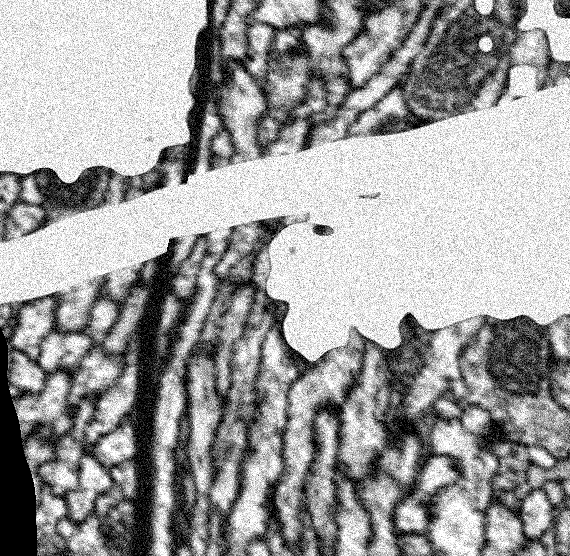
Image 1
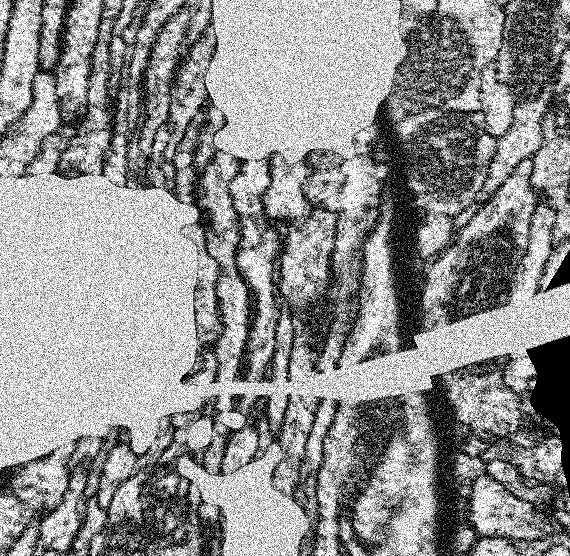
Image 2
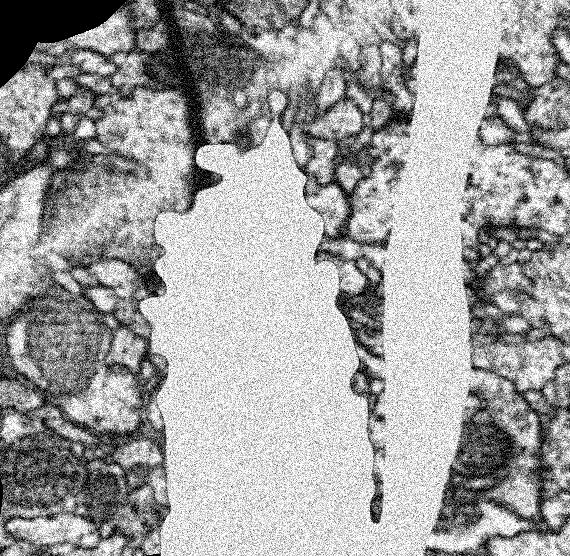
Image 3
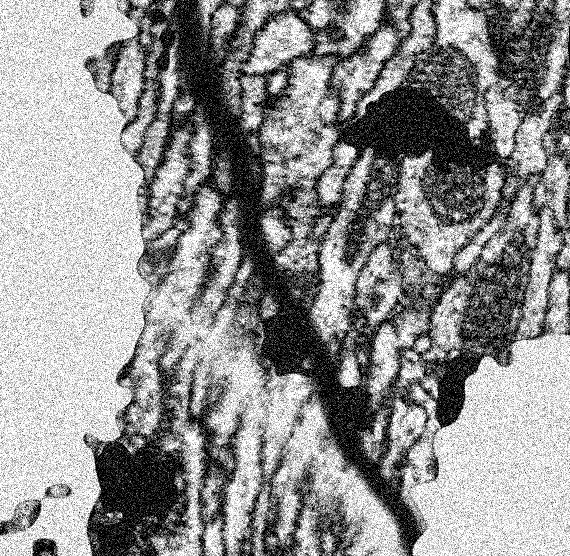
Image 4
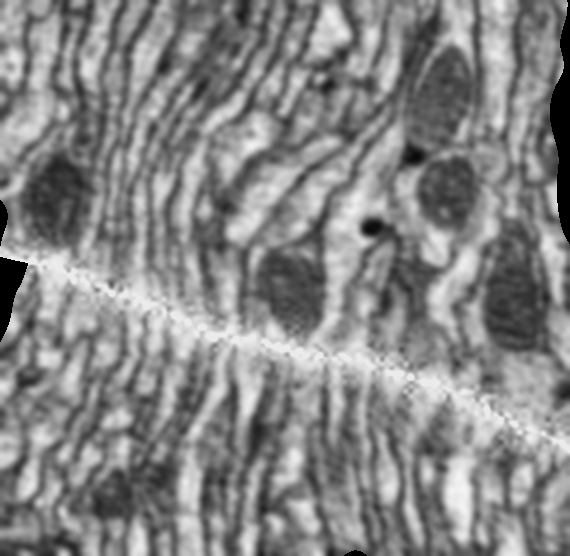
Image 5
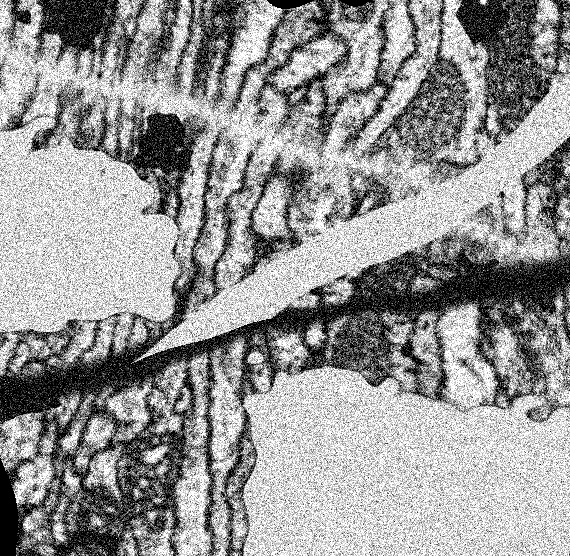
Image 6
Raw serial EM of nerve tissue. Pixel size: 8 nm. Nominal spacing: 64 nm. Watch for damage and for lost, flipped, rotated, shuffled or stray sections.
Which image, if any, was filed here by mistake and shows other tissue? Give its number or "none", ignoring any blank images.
3

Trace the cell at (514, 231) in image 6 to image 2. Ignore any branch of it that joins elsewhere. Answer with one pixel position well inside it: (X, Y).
(497, 101)

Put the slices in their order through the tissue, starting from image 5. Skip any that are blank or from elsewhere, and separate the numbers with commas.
5, 1, 4, 2, 6

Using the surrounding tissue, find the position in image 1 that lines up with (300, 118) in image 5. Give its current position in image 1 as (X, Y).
(276, 78)

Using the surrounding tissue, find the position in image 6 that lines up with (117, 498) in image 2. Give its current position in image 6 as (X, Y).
(97, 458)

